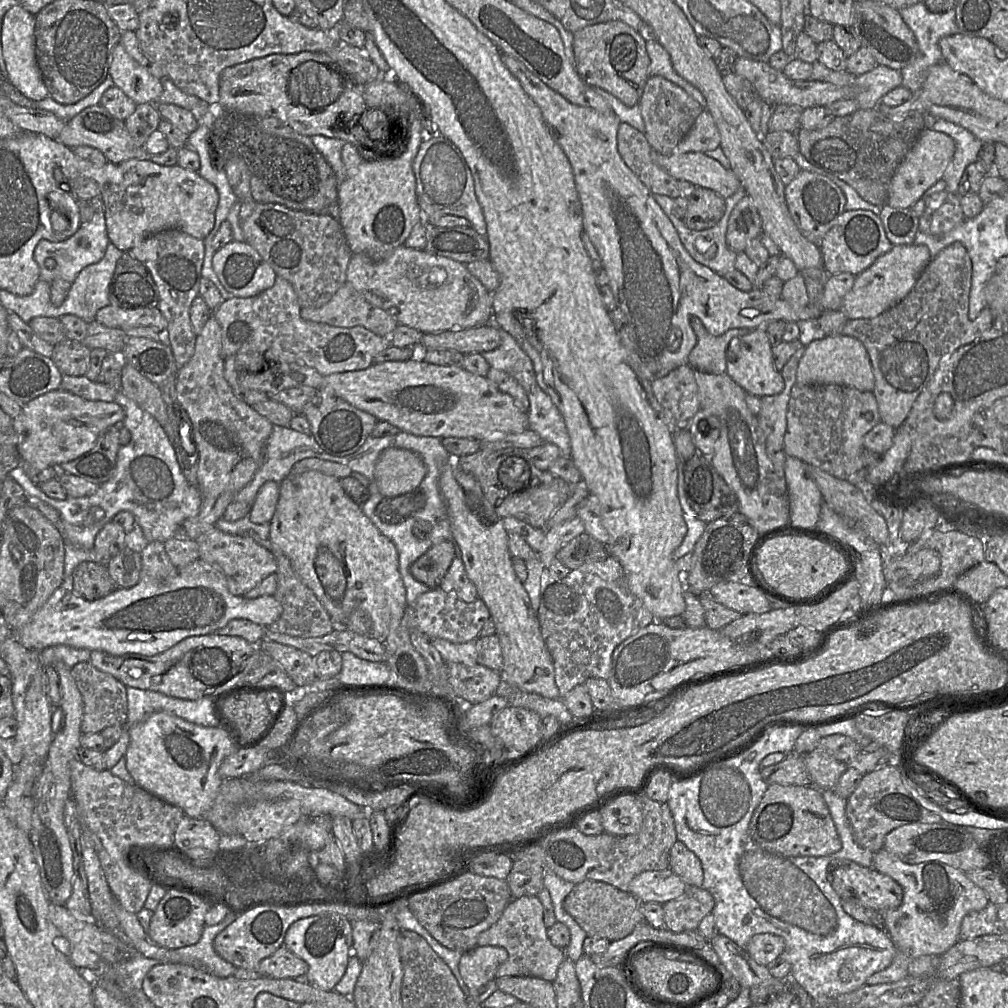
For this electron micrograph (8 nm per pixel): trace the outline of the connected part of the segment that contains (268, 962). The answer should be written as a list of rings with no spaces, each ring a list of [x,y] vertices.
[[[284,944],[271,956],[264,958],[256,971],[263,977],[290,978],[300,982],[308,982],[305,978],[308,972],[307,963],[290,952]]]

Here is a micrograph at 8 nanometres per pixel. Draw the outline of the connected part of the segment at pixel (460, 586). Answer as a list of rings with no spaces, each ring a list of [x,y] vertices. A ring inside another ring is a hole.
[[[454,546],[455,557],[444,576],[439,589],[448,594],[454,594],[464,602],[473,602],[478,599],[478,592],[473,582],[467,576],[461,557],[461,550]]]

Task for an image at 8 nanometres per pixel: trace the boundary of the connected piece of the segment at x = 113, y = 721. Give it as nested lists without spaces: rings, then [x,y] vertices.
[[[90,661],[77,663],[71,672],[83,699],[82,733],[101,733],[108,726],[125,726],[128,713],[126,686],[112,675],[96,669]]]

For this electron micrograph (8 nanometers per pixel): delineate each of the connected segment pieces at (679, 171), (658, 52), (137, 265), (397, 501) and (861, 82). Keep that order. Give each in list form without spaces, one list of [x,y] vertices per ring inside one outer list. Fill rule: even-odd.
[[[701,152],[655,154],[655,162],[678,181],[688,181],[696,187],[713,190],[724,199],[740,189],[744,191],[731,169]]]
[[[646,41],[646,52],[649,57],[649,77],[661,76],[681,87],[697,103],[706,109],[706,101],[702,93],[686,80],[681,78],[673,69],[669,54],[657,41]]]
[[[124,252],[116,264],[109,300],[122,309],[158,307],[159,292],[150,271],[128,252]]]
[[[418,490],[395,498],[384,498],[377,507],[379,518],[390,525],[406,521],[425,505],[425,497]]]
[[[878,65],[872,71],[857,76],[855,86],[865,89],[855,98],[858,109],[873,109],[880,105],[880,100],[884,95],[904,85],[900,71]]]

